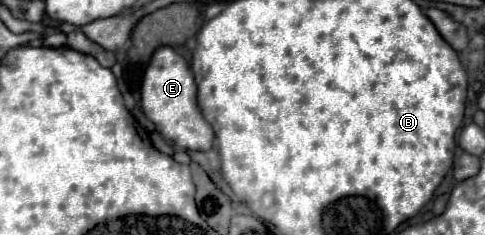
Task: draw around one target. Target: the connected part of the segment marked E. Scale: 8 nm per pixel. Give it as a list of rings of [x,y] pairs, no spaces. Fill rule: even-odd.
[[[160,47],[144,73],[142,111],[156,125],[158,133],[188,151],[208,151],[214,145],[214,131],[196,105],[196,83],[186,59],[172,47]]]

